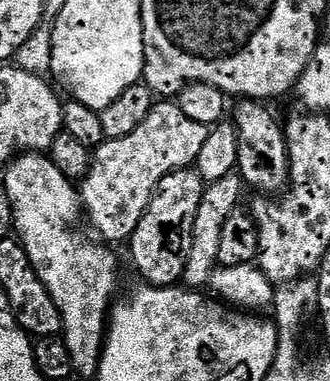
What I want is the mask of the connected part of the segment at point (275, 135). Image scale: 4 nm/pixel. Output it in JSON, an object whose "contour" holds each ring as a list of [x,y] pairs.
{"contour":[[[244,99],[234,107],[234,122],[238,129],[238,174],[256,193],[272,197],[283,192],[290,180],[288,177],[288,143],[284,140],[281,120],[272,116],[271,106],[254,99]]]}

